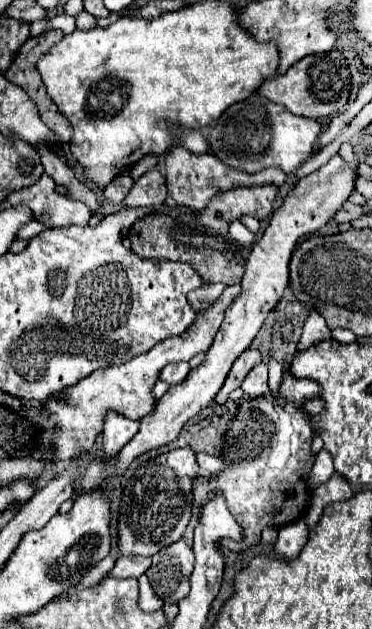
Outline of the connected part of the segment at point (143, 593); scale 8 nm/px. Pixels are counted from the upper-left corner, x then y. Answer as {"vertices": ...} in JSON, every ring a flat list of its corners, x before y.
{"vertices":[[142,574,142,576,138,578,138,582,140,582,140,600,138,600,140,608,142,608,144,612,160,610,160,608,164,606,164,602,162,602,162,598,158,598,158,596,154,594,154,590,152,590,152,586,150,586,148,576,146,576,146,574]]}

